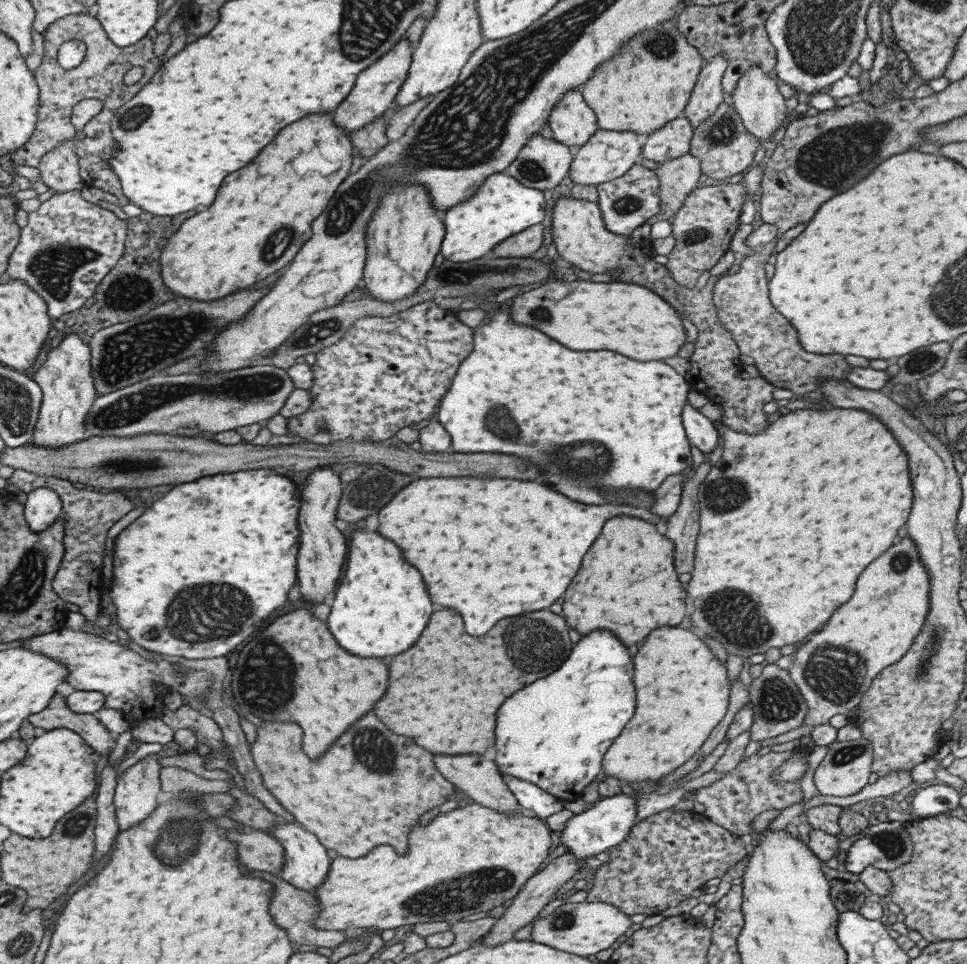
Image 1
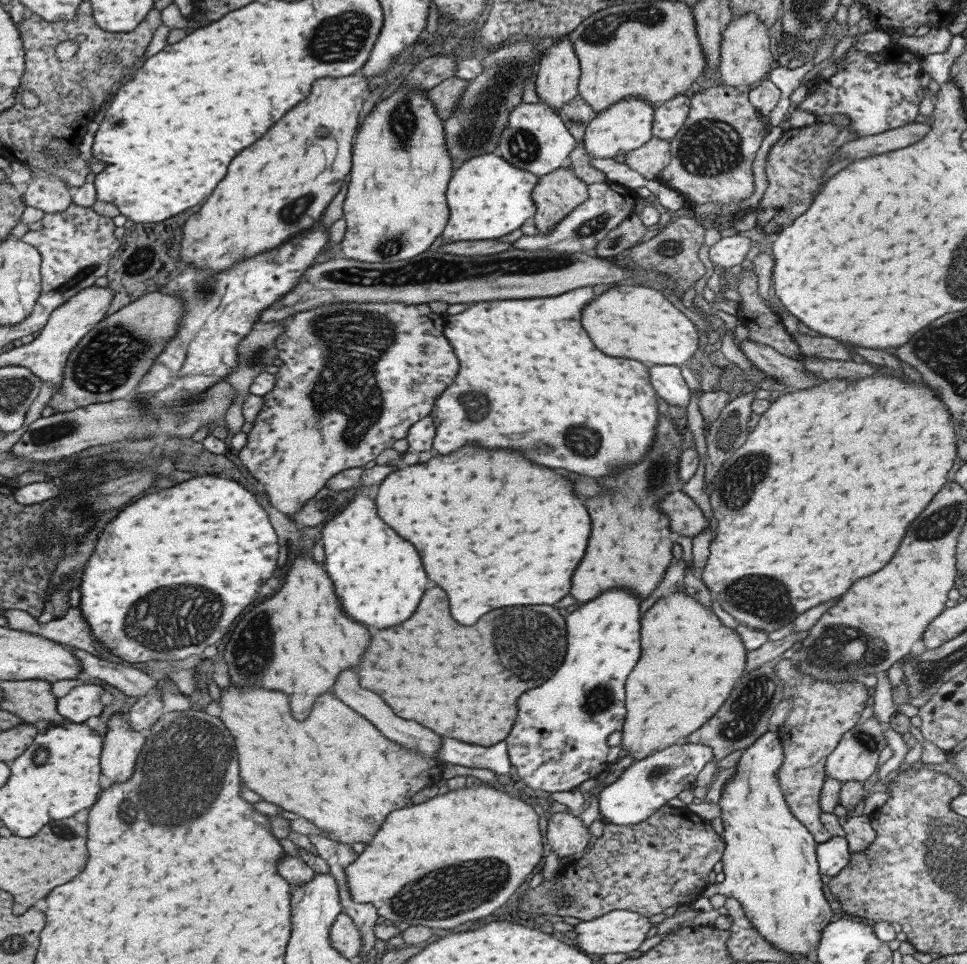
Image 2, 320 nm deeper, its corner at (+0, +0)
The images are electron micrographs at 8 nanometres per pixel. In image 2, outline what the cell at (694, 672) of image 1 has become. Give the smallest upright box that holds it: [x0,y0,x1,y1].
[620,591,747,762]

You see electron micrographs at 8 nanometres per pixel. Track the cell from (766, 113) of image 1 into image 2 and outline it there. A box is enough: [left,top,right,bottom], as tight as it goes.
[718,12,774,92]

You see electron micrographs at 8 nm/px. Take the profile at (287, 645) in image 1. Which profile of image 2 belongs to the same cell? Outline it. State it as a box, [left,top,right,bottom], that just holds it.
[221,552,369,720]

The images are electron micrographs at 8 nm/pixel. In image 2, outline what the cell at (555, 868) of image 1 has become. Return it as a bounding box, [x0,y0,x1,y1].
[545,813,590,858]

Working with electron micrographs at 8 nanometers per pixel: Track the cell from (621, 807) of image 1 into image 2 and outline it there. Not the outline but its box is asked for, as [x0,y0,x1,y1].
[597,742,713,826]

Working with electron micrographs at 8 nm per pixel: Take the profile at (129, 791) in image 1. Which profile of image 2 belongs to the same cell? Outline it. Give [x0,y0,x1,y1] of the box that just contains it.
[101,712,145,783]

